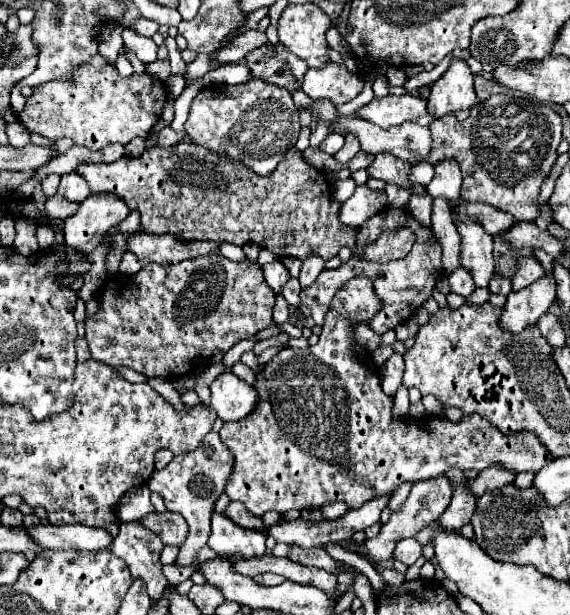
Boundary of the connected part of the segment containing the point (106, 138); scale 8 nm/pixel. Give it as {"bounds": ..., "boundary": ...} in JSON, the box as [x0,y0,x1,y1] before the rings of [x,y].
{"bounds":[18,54,168,150],"boundary":[[[96,54],[90,62],[74,68],[70,80],[54,80],[36,86],[26,100],[24,112],[18,114],[18,120],[24,128],[48,140],[70,138],[78,146],[102,150],[110,144],[126,146],[136,136],[146,138],[160,120],[166,98],[168,90],[162,80],[146,72],[122,78],[114,64]]]}

